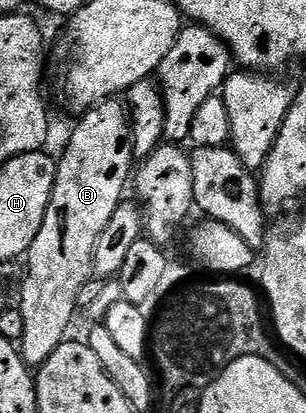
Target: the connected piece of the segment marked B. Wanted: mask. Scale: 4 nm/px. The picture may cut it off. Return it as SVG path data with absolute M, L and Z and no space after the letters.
M118 98L107 99L104 103L98 103L97 106L91 108L82 116L83 119L71 131L71 140L67 143L67 148L63 151L63 156L57 159L57 181L53 185L53 197L49 201L49 209L45 213L45 221L41 221L41 229L37 233L37 237L32 241L31 247L26 253L25 262L27 262L27 280L23 283L23 304L21 310L23 313L23 338L21 340L21 354L24 363L28 368L38 369L43 363L49 361L49 357L53 353L53 349L57 349L68 338L67 330L71 327L71 318L75 315L75 307L80 306L79 294L83 286L93 277L93 268L95 265L95 250L97 249L97 241L101 241L101 233L105 233L105 225L109 225L109 221L113 217L113 213L124 202L125 195L123 190L128 190L129 180L133 175L133 166L136 162L135 157L135 141L133 138L133 124L129 118L129 111L126 106L119 104Z

